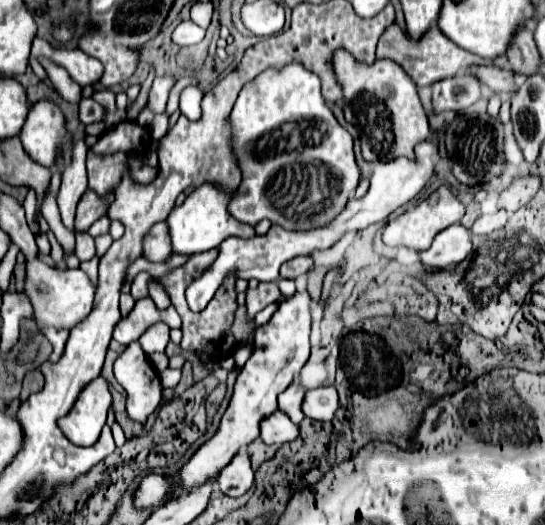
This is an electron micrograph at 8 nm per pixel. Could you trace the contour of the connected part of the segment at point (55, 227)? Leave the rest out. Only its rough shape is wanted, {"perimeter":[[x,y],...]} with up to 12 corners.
{"perimeter":[[56,198],[40,206],[50,230],[66,248],[74,234],[62,224]]}

